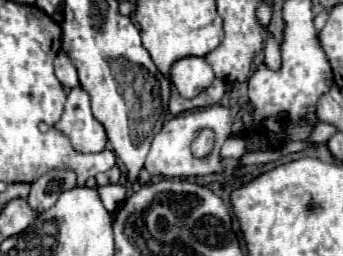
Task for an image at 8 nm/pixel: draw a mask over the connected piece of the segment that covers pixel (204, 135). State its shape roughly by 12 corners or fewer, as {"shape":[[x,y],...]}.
{"shape":[[201,131],[193,143],[193,153],[203,157],[211,153],[213,135]]}

